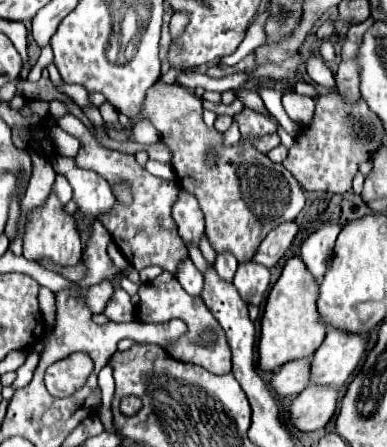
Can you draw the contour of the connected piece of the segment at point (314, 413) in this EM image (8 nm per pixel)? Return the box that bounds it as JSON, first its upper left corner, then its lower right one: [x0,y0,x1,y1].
[289,385,337,431]

